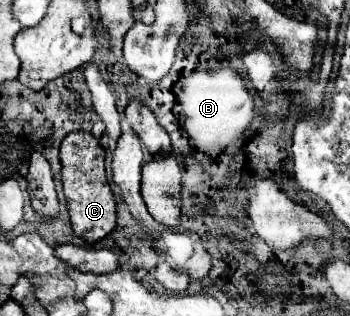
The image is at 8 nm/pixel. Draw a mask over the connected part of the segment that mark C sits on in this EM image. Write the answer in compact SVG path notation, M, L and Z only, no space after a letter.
M72 132L62 140L60 146L62 184L70 210L70 222L74 232L90 244L102 240L116 228L116 200L106 180L104 156L104 148L90 132Z

